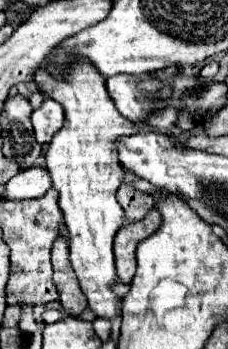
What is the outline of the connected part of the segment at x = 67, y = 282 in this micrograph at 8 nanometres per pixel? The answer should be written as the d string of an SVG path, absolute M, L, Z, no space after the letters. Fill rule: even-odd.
M58 236L56 244L52 246L52 266L54 266L54 284L58 288L62 308L66 310L66 314L78 316L86 308L86 298L70 266L68 242L64 236Z

